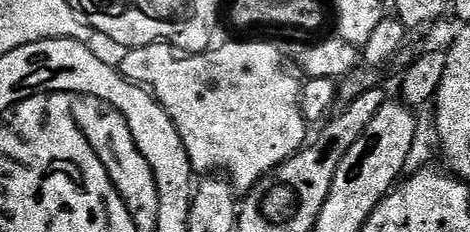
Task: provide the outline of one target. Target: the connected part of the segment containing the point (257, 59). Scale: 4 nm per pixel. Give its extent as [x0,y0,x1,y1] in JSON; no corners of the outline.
[118,40,309,194]

